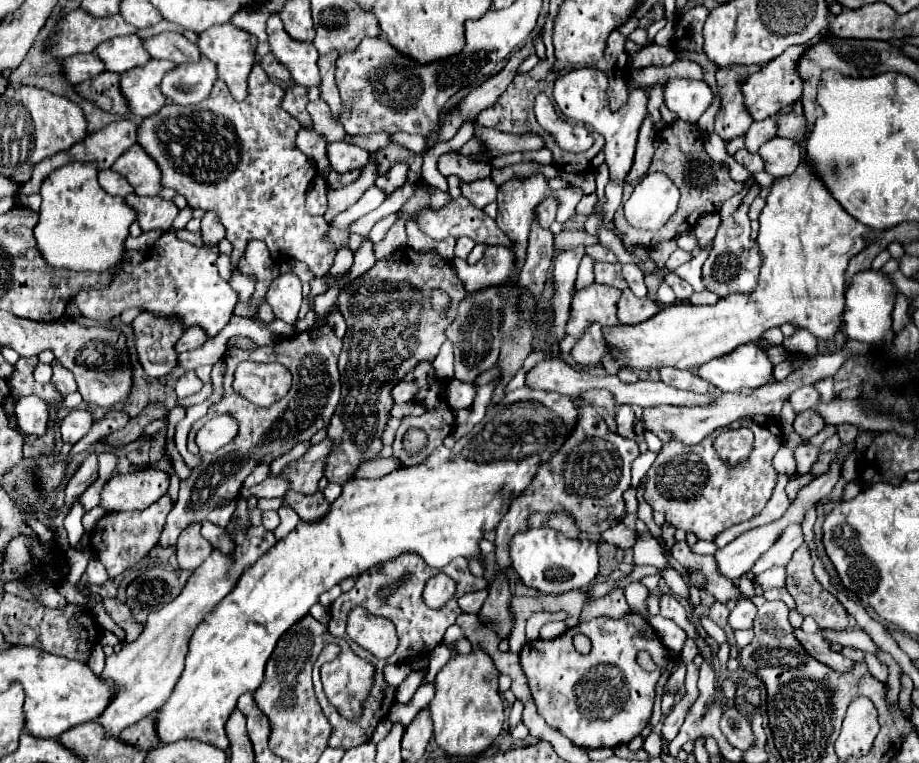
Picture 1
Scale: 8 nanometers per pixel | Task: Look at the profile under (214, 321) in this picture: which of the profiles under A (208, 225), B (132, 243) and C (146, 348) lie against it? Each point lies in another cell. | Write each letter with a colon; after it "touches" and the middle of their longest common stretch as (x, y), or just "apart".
A: touches (210, 245)
B: touches (156, 241)
C: touches (166, 318)

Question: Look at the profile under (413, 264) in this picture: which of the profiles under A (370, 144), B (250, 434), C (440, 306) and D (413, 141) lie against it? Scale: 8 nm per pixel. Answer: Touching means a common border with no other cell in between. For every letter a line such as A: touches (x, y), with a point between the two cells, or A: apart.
A: apart
B: touches (339, 383)
C: touches (430, 301)
D: apart

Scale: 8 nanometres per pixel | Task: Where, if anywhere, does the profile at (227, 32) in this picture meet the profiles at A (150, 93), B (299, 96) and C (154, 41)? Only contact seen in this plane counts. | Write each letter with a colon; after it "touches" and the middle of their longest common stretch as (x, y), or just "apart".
A: apart
B: apart
C: touches (199, 50)

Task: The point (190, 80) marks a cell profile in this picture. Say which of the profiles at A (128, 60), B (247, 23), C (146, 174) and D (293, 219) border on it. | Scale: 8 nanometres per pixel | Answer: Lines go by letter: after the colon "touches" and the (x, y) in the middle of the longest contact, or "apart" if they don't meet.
A: apart
B: apart
C: apart
D: touches (196, 103)

